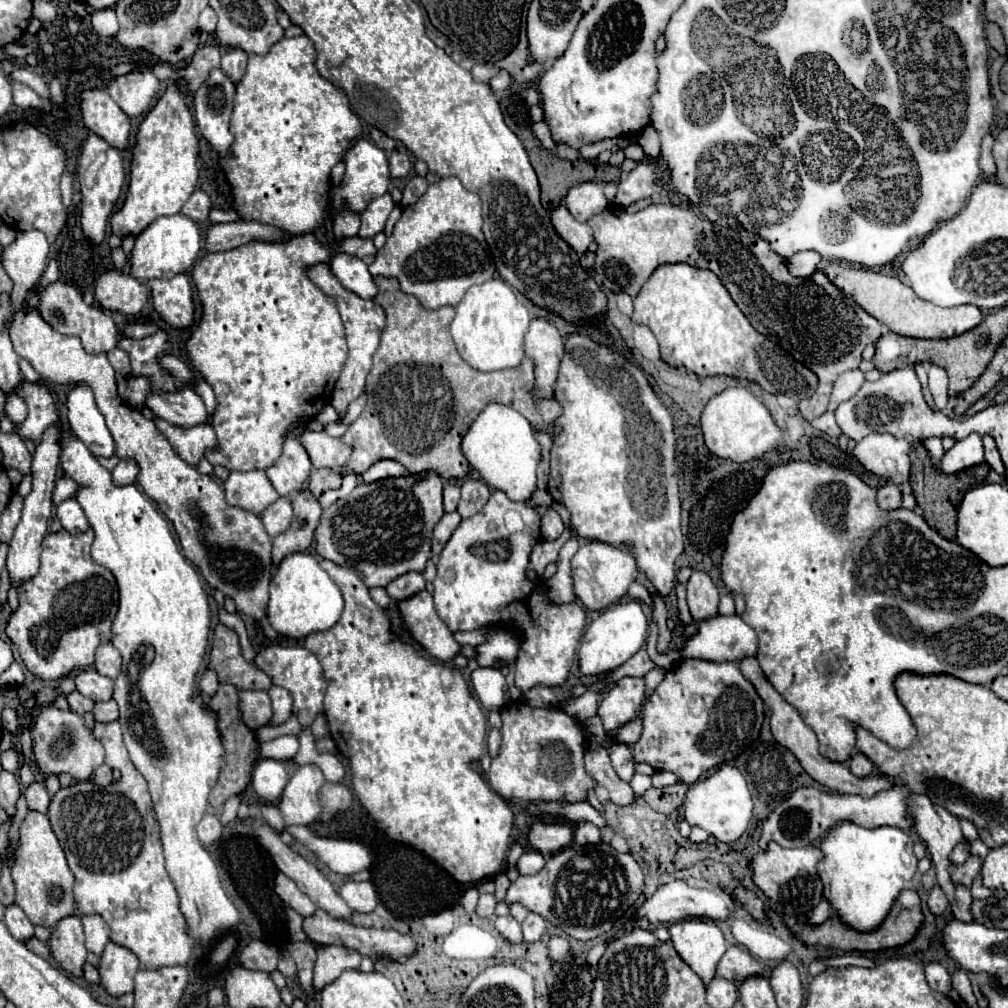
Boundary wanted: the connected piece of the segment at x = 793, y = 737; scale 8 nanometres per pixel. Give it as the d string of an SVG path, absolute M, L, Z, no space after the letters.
M745 657L739 661L739 669L741 673L745 673L745 677L749 677L749 681L755 685L759 697L767 703L767 707L771 709L771 733L775 737L777 743L781 743L783 747L787 747L797 759L799 763L803 765L803 769L815 779L819 781L821 785L829 787L831 791L837 791L837 793L849 793L849 795L861 795L861 797L871 797L875 795L877 791L881 789L889 789L891 787L891 781L887 777L855 777L843 763L835 763L835 761L829 761L827 757L823 757L819 751L817 751L817 735L813 733L813 729L809 725L803 723L803 719L799 717L797 709L793 705L789 705L779 693L777 689L773 689L773 685L767 681L757 657Z

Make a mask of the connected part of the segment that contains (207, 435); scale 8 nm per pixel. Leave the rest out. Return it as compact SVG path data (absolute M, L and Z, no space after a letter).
M155 419L155 425L165 435L165 439L171 443L173 451L193 467L199 465L205 451L213 451L219 447L217 435L209 423L183 429L183 427L167 423L165 419Z

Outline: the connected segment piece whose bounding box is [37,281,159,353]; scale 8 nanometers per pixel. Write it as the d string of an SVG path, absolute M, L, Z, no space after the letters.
M55 281L51 285L47 285L41 293L39 293L39 305L37 305L41 317L59 333L63 335L75 335L81 339L81 345L87 353L107 353L117 345L117 339L121 335L133 337L133 339L141 339L145 335L153 335L159 327L157 325L129 325L125 331L119 331L111 319L111 315L103 309L97 309L93 305L87 305L81 297L81 291L73 285Z

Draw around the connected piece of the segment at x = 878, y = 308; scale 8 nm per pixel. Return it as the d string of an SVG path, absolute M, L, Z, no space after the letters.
M829 263L823 273L829 277L837 289L841 289L849 299L853 299L859 307L863 307L869 315L879 319L883 325L887 325L893 333L905 335L905 337L919 337L919 339L945 339L961 335L973 327L977 327L983 319L981 311L975 305L959 305L959 307L937 307L913 293L913 289L905 283L901 283L897 277L881 275L871 269L855 269L855 267L843 267L839 263Z

